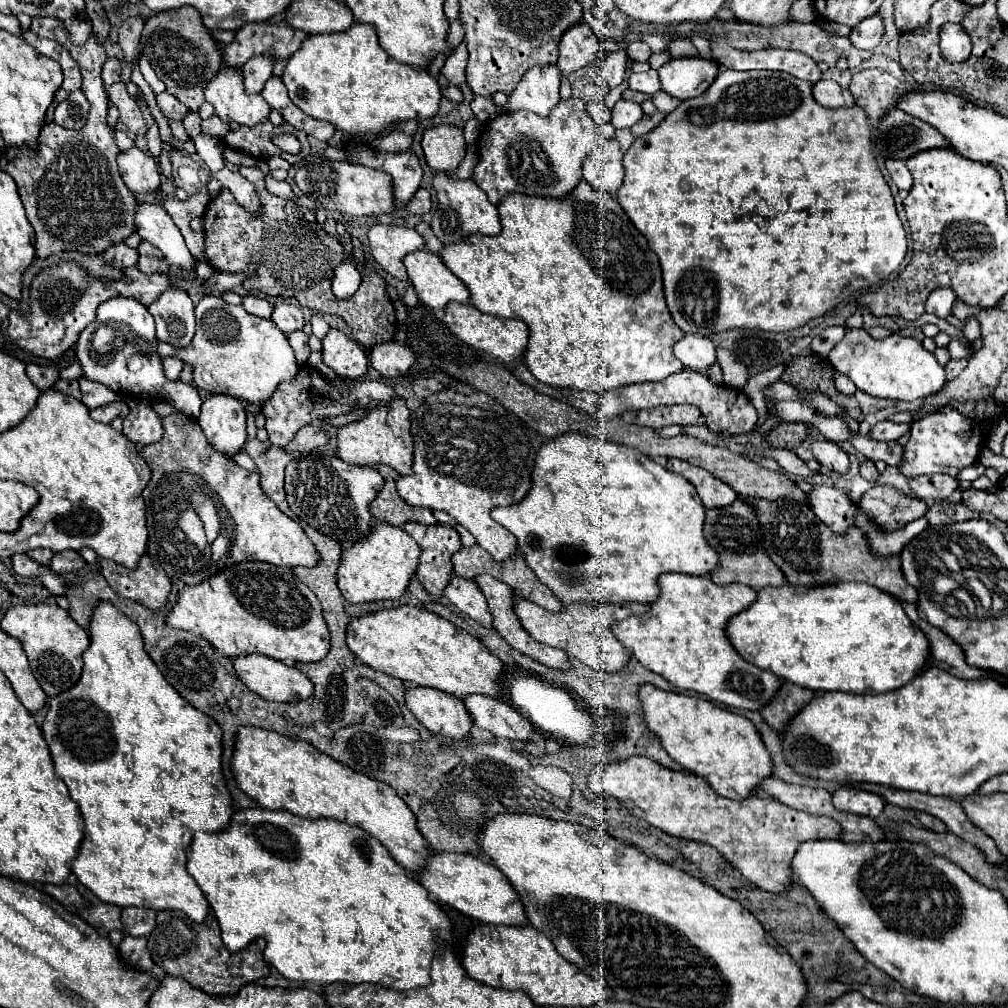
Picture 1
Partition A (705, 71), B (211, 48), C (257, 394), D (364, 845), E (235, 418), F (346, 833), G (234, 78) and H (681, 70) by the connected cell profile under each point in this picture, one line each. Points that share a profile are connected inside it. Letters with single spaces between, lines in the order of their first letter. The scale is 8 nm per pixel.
A H
B
C
D F
E
G

